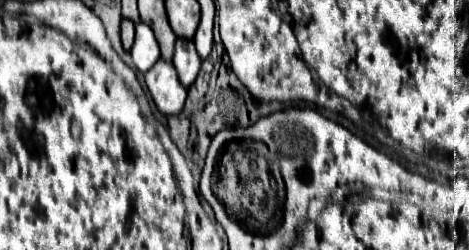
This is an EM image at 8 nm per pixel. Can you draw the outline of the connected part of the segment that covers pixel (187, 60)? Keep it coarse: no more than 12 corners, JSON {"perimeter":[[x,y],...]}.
{"perimeter":[[178,40],[172,64],[184,86],[200,72],[200,56],[192,40]]}

